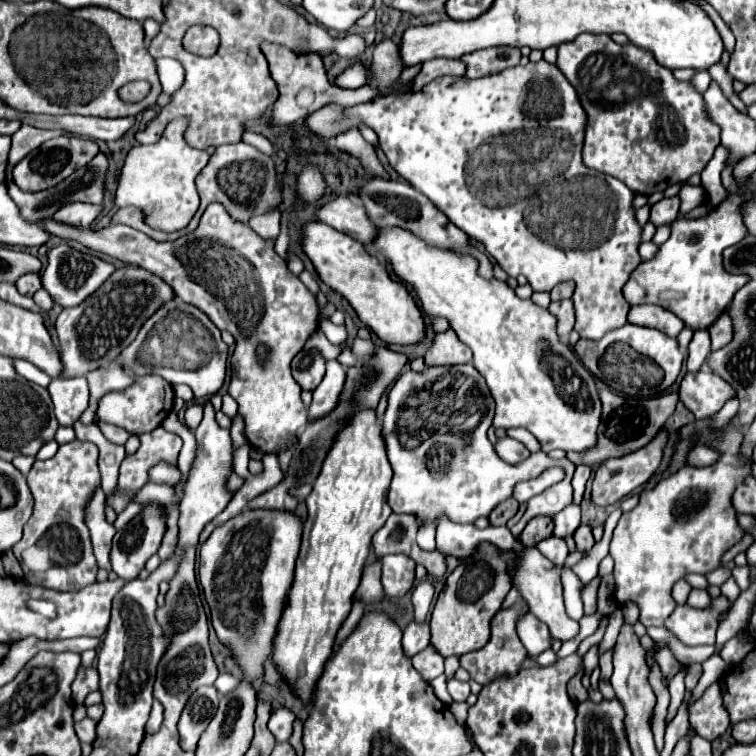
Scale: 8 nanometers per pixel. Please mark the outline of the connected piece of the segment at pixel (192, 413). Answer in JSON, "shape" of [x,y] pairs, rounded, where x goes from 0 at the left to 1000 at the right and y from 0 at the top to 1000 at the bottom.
{"shape":[[[254,534],[254,537],[249,537],[246,545],[243,545],[243,561],[246,561],[251,569],[257,569],[257,566],[265,561],[265,556],[267,556],[267,545],[270,545],[267,534]]]}

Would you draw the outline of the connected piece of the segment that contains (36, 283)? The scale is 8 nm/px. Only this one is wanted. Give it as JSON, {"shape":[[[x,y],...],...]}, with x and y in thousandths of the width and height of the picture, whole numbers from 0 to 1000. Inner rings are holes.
{"shape":[[[32,362],[32,365],[21,373],[21,381],[26,384],[26,389],[45,392],[45,386],[50,386],[50,384],[56,381],[56,376],[53,376],[53,362]]]}

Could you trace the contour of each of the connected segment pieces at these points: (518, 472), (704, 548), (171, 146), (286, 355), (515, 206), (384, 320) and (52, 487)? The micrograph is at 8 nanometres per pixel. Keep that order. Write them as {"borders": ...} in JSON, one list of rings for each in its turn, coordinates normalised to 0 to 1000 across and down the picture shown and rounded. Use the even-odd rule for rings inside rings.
{"borders":[[[[566,484],[561,492],[548,492],[548,489],[534,489],[532,497],[519,508],[516,521],[513,521],[513,540],[505,556],[505,579],[511,587],[511,601],[513,611],[519,616],[519,638],[513,648],[513,667],[519,677],[542,677],[542,680],[556,680],[563,685],[563,693],[556,706],[553,706],[553,722],[561,728],[574,728],[574,685],[579,680],[590,680],[601,690],[627,690],[635,683],[646,683],[653,669],[667,664],[669,659],[677,656],[680,643],[685,638],[709,632],[728,616],[743,616],[749,622],[749,632],[738,638],[735,643],[728,643],[714,655],[702,659],[697,665],[697,673],[690,688],[675,701],[680,709],[688,709],[697,690],[713,681],[730,683],[746,675],[757,664],[757,627],[759,627],[759,614],[751,606],[733,608],[720,598],[706,598],[701,601],[693,611],[688,614],[669,614],[653,595],[651,585],[646,582],[646,566],[651,563],[651,548],[653,548],[653,532],[651,521],[640,505],[640,500],[632,495],[635,503],[635,519],[632,526],[627,526],[627,542],[638,548],[632,563],[619,571],[619,577],[608,574],[606,577],[606,563],[603,571],[598,571],[598,561],[585,561],[585,569],[542,569],[540,563],[529,563],[529,542],[537,534],[537,526],[545,524],[542,519],[553,519],[561,513],[563,505],[574,505],[579,497],[593,495],[593,484]],[[571,611],[571,622],[566,616]]],[[[963,566],[955,582],[942,585],[955,603],[952,611],[934,619],[913,619],[905,614],[894,627],[876,635],[865,648],[849,651],[847,664],[839,675],[828,680],[831,693],[817,693],[807,717],[807,735],[812,738],[812,765],[815,783],[812,791],[817,796],[839,794],[847,802],[847,823],[852,828],[878,828],[878,820],[889,812],[896,799],[889,791],[889,775],[910,757],[934,759],[952,749],[952,735],[968,725],[981,709],[984,701],[974,690],[974,675],[968,669],[971,646],[981,638],[984,630],[992,627],[992,608],[979,608],[979,587],[981,587],[981,566]]],[[[243,156],[230,159],[222,164],[212,188],[198,193],[177,193],[164,214],[159,243],[151,262],[153,275],[175,272],[188,278],[193,296],[214,307],[233,307],[246,302],[257,280],[262,278],[262,254],[257,238],[272,220],[275,204],[246,190],[243,185],[246,167],[249,159]]],[[[288,267],[272,275],[257,307],[230,320],[206,320],[190,307],[183,307],[164,296],[146,296],[135,304],[106,304],[98,299],[85,299],[69,288],[58,291],[56,296],[71,312],[103,317],[122,331],[204,360],[230,381],[238,397],[265,407],[291,437],[307,439],[312,450],[312,463],[304,476],[307,503],[302,511],[302,521],[315,532],[315,548],[323,556],[323,574],[333,593],[347,601],[365,601],[370,590],[381,590],[381,585],[386,585],[386,579],[392,579],[392,574],[407,561],[407,540],[397,529],[399,516],[384,495],[384,479],[402,460],[405,450],[421,437],[423,410],[418,405],[418,392],[394,370],[394,365],[381,362],[378,347],[362,333],[362,320],[347,317],[331,299],[307,291],[296,272],[291,272]],[[341,458],[352,458],[349,479],[341,474]]],[[[722,79],[709,82],[706,93],[709,98],[688,98],[688,87],[683,87],[627,106],[616,101],[585,101],[550,124],[516,124],[460,143],[447,138],[426,140],[402,159],[402,167],[429,185],[439,185],[466,169],[476,172],[479,164],[492,169],[516,220],[553,254],[558,254],[582,280],[587,280],[601,299],[622,315],[638,320],[643,333],[672,365],[683,368],[685,362],[693,362],[709,386],[728,386],[730,378],[746,370],[759,370],[759,437],[770,447],[794,450],[804,437],[820,434],[831,426],[828,418],[833,402],[823,392],[823,378],[831,373],[836,357],[849,347],[844,339],[847,299],[836,275],[839,257],[815,235],[770,217],[775,151],[765,135],[762,119],[746,98]],[[709,103],[730,103],[741,114],[738,153],[698,156],[690,148],[696,114]],[[667,177],[683,177],[683,183],[690,180],[690,185],[698,185],[698,212],[693,196],[688,201],[680,198],[680,228],[675,220],[672,230],[672,235],[680,233],[680,243],[661,243],[661,259],[643,259],[648,241],[643,238],[630,246],[616,217],[630,196],[653,180]],[[757,235],[794,235],[794,241],[804,241],[804,246],[810,246],[810,257],[815,257],[810,315],[804,315],[804,320],[794,320],[788,331],[735,331],[735,325],[714,320],[714,315],[698,304],[698,294],[693,294],[693,272],[698,272],[698,262],[709,262],[720,246],[741,246],[741,241],[757,241]]],[[[426,294],[402,296],[397,323],[402,336],[415,349],[423,370],[442,386],[452,389],[471,410],[474,421],[492,439],[497,439],[500,447],[505,447],[511,455],[550,455],[561,447],[561,426],[553,402],[529,373],[516,368],[511,349],[500,347],[484,333],[481,323]]],[[[98,582],[82,587],[66,608],[48,608],[37,624],[37,646],[45,656],[45,680],[32,696],[32,709],[16,725],[29,746],[32,767],[71,780],[106,780],[127,770],[127,738],[122,733],[116,696],[111,690],[111,669],[132,646],[130,593],[122,585]],[[45,725],[45,738],[32,741],[29,733]]]]}

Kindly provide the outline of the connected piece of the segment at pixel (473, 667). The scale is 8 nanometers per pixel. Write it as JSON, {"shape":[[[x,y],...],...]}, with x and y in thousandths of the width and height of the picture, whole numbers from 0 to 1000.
{"shape":[[[683,796],[675,807],[659,810],[656,817],[651,817],[651,839],[648,839],[646,852],[643,852],[640,857],[635,857],[632,862],[619,862],[619,865],[611,865],[611,868],[608,868],[608,881],[611,881],[614,886],[619,886],[619,892],[622,892],[630,902],[635,902],[635,905],[643,902],[643,905],[646,905],[646,902],[651,902],[653,897],[659,897],[659,894],[664,894],[664,892],[680,894],[680,892],[690,884],[688,878],[696,873],[698,862],[693,860],[688,844],[685,844],[685,839],[683,839],[683,828],[680,828],[680,825],[683,825],[685,812],[693,810],[693,807],[698,807],[696,799],[693,799],[693,796]]]}

